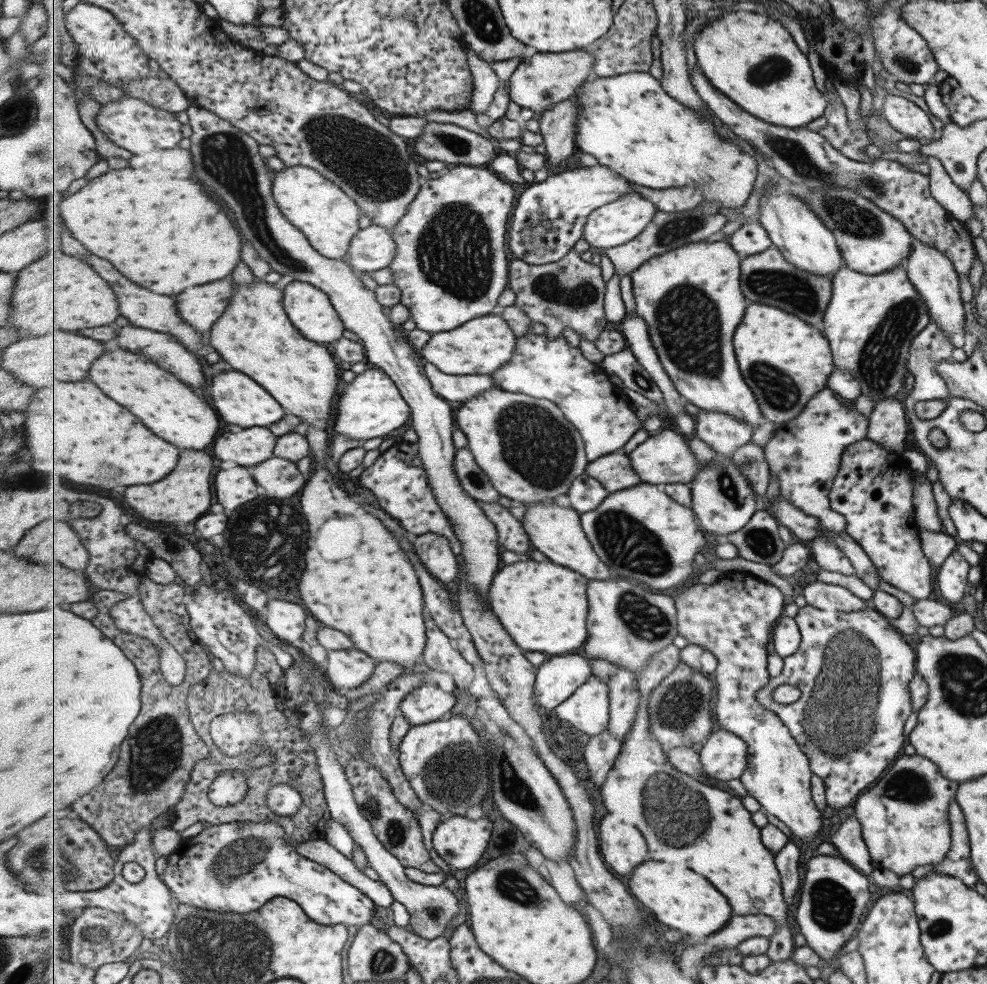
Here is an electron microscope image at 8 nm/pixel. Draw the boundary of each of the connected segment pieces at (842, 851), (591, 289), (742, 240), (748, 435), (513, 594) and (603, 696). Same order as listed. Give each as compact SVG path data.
M853 815L841 822L837 831L831 836L831 845L840 858L850 861L861 872L868 875L871 873L874 864L862 840L859 821Z
M572 250L555 263L531 265L520 259L512 259L510 286L517 295L517 308L523 309L529 318L545 326L549 338L565 336L567 327L596 344L607 326L606 282L601 266L585 262L578 252Z
M760 222L747 223L743 228L739 228L737 233L733 233L729 245L734 246L734 250L745 257L754 256L769 250L774 246L770 233Z
M700 409L699 414L696 417L696 435L701 439L710 444L719 455L724 457L732 457L735 451L741 446L745 446L749 441L752 440L754 429L751 423L746 420L737 418L736 416L728 415L724 412L719 411L708 411Z
M522 557L520 561L509 566L503 566L503 572L495 576L495 588L489 588L487 597L489 606L492 606L497 616L501 618L503 626L509 630L509 634L515 638L515 642L531 652L541 652L547 655L569 655L582 651L590 633L587 632L587 614L589 614L589 602L587 602L587 584L589 580L560 564L551 560L536 562L530 557Z
M595 675L590 676L570 699L557 708L557 716L561 720L573 722L579 731L591 734L591 737L608 730L610 714L608 684L599 677L595 678Z

